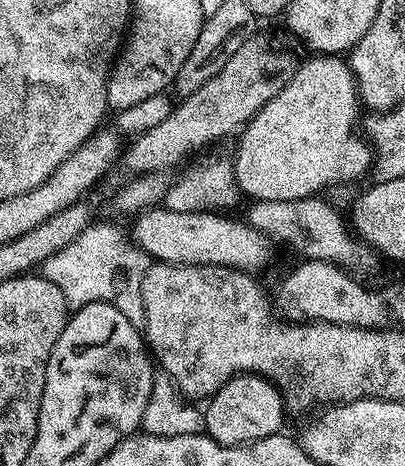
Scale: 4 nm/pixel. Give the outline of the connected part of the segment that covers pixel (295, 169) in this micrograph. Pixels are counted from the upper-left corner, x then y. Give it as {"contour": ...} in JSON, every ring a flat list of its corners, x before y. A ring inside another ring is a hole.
{"contour":[[314,54,309,57,303,64,299,63,294,69,294,77,288,82,288,86,284,86,284,90,280,90,280,94,276,94,276,98,272,98,272,102,268,102,256,113,252,119,246,123,242,129,238,140,238,153,233,153,234,161,234,183,239,189,242,188,250,195,251,201,256,200,299,200,300,198,308,198,315,194,321,193,321,188,326,188,329,184,346,184,349,180,358,180,366,171,371,171,372,165,375,163,376,156,372,151,371,145,358,137,358,102,360,104,359,82,355,79,355,73,350,68,349,63,341,55,338,54]]}

